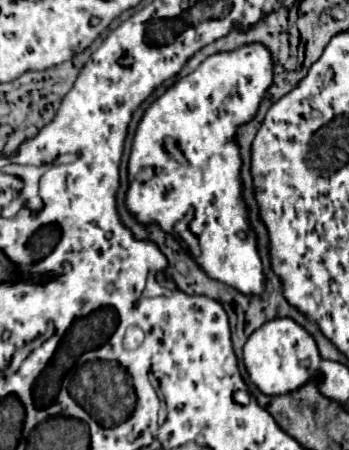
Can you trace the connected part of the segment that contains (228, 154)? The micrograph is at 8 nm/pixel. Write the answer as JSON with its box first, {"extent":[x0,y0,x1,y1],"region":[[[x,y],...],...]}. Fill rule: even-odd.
{"extent":[126,43,272,295],"region":[[[254,43],[246,45],[240,49],[234,49],[230,53],[216,53],[210,55],[206,61],[198,65],[196,71],[192,71],[186,77],[180,77],[164,95],[160,95],[146,111],[144,117],[138,123],[138,129],[132,139],[132,151],[128,159],[128,191],[126,191],[126,207],[132,211],[134,219],[148,227],[148,225],[158,225],[164,229],[164,233],[170,233],[172,227],[190,211],[194,209],[194,219],[190,221],[190,231],[198,237],[200,243],[200,257],[196,263],[208,277],[228,283],[230,287],[242,291],[242,293],[252,293],[258,295],[264,287],[264,275],[262,275],[262,261],[256,251],[256,235],[250,231],[248,225],[248,215],[246,207],[242,203],[242,185],[240,185],[240,153],[236,145],[236,127],[250,121],[258,105],[266,93],[266,89],[272,85],[272,61],[270,53],[264,45]],[[164,137],[174,137],[180,151],[184,153],[186,161],[190,167],[180,167],[174,163],[168,153],[162,147]],[[144,167],[154,167],[154,179],[148,183],[136,181],[136,175]]]}

